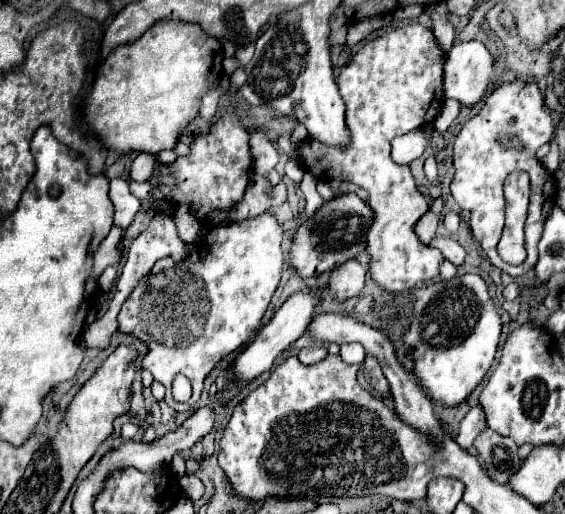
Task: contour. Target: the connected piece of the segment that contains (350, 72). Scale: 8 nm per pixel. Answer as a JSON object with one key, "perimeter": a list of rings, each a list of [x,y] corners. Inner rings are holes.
{"perimeter":[[[403,25],[381,37],[369,39],[347,63],[339,69],[337,87],[341,99],[345,101],[345,123],[349,127],[349,143],[345,147],[329,147],[325,143],[317,143],[317,139],[307,137],[297,147],[299,163],[313,173],[315,177],[323,175],[329,181],[349,181],[359,183],[369,193],[369,205],[375,211],[375,221],[367,235],[367,253],[371,255],[369,271],[373,281],[391,295],[401,295],[417,289],[421,283],[427,283],[439,277],[439,267],[443,263],[443,255],[439,249],[433,249],[419,241],[413,227],[415,223],[429,211],[425,197],[417,191],[413,175],[409,167],[395,165],[391,159],[391,141],[397,135],[405,135],[427,121],[433,121],[443,105],[443,63],[445,53],[435,43],[431,29],[423,25]]]}

